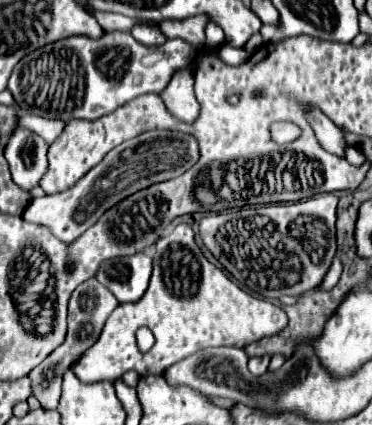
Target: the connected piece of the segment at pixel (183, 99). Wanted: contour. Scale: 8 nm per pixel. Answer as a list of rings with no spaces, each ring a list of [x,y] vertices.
[[[188,67],[172,75],[172,81],[166,85],[160,97],[174,117],[188,121],[188,123],[196,121],[200,113],[200,105],[194,97],[194,77],[190,75]]]

